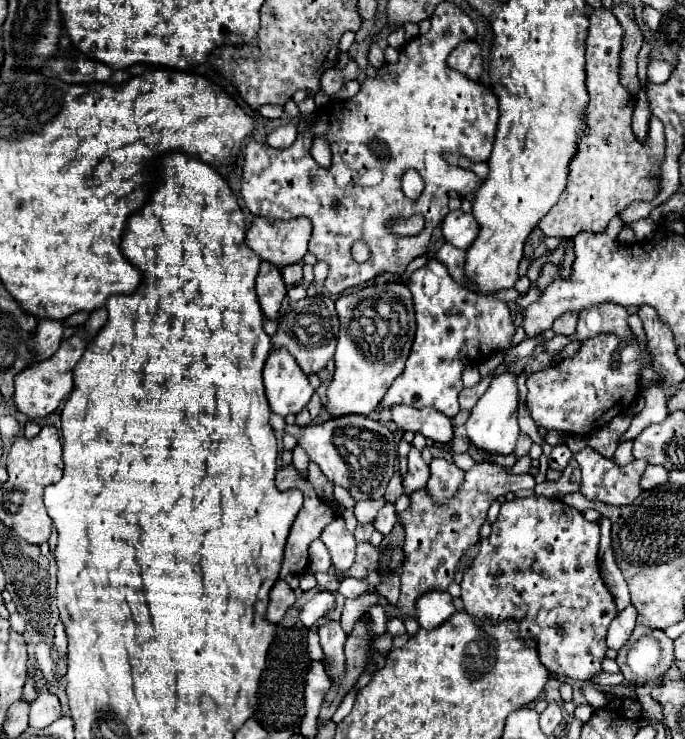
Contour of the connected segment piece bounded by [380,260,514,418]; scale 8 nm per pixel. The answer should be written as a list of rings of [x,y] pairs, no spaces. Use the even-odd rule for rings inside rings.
[[[430,260],[418,268],[406,286],[412,292],[416,312],[416,336],[412,344],[406,370],[390,386],[380,402],[380,410],[390,410],[396,404],[410,404],[416,408],[436,408],[454,418],[458,408],[458,394],[462,390],[460,374],[468,364],[492,356],[500,348],[508,348],[514,336],[510,308],[504,300],[494,296],[472,294],[448,278],[442,262]]]

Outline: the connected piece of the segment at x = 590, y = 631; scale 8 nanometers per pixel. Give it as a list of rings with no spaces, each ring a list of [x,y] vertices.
[[[526,496],[526,498],[514,498],[510,502],[504,502],[500,508],[498,518],[492,524],[492,532],[488,538],[484,538],[480,542],[480,552],[474,558],[472,566],[464,572],[462,578],[462,602],[464,602],[464,610],[468,606],[468,616],[474,618],[476,626],[482,626],[484,620],[490,620],[492,624],[502,622],[502,620],[514,620],[518,624],[518,636],[520,638],[534,638],[536,640],[536,648],[538,648],[538,658],[540,662],[548,668],[550,674],[554,676],[566,676],[572,680],[590,680],[594,674],[602,672],[600,664],[604,660],[604,652],[606,652],[606,632],[608,632],[608,624],[612,622],[612,618],[616,618],[616,604],[614,598],[610,594],[610,590],[606,588],[606,584],[600,578],[600,570],[598,570],[598,540],[600,540],[600,528],[596,522],[588,522],[582,512],[578,512],[576,508],[564,504],[562,500],[556,498],[544,498],[544,496]]]

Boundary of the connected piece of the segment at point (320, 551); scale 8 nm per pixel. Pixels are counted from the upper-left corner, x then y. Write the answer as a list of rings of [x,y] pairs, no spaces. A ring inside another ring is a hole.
[[[314,540],[310,544],[310,564],[308,568],[312,572],[328,572],[330,570],[330,554],[328,554],[328,548],[324,546],[322,540]]]

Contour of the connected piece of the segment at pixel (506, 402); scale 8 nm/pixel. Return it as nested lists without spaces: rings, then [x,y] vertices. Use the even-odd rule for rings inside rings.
[[[504,372],[500,376],[496,376],[490,384],[490,388],[486,390],[486,394],[476,402],[476,406],[472,408],[472,414],[466,422],[466,430],[470,436],[470,442],[482,450],[484,454],[512,454],[516,440],[518,440],[518,386],[516,386],[516,376],[510,372]]]

